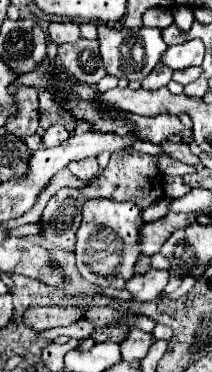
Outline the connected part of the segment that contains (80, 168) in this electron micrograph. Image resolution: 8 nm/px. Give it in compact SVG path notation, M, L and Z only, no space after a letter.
M96 157L84 159L84 161L72 161L68 167L70 167L70 171L72 171L80 181L90 181L90 179L94 179L96 173L98 173L98 161L96 161Z

